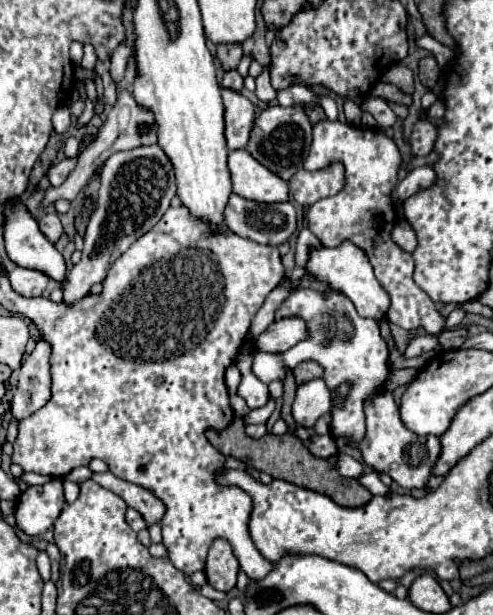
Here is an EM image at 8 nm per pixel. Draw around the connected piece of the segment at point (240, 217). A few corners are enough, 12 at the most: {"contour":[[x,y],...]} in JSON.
{"contour":[[231,193],[225,225],[265,245],[295,227],[291,203],[257,203]]}

